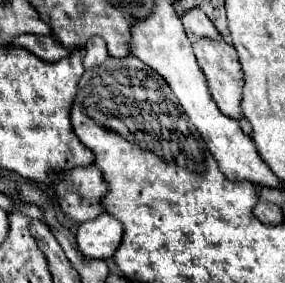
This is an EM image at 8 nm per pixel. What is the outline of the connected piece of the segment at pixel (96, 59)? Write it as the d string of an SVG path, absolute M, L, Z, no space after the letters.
M90 37L84 51L86 51L86 55L84 55L84 67L86 69L102 65L106 61L106 57L108 57L106 41L102 41L102 37Z

